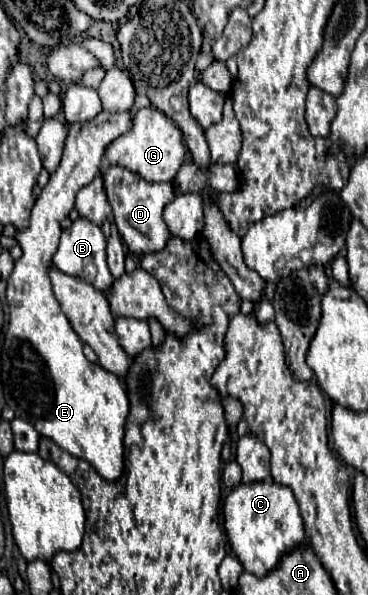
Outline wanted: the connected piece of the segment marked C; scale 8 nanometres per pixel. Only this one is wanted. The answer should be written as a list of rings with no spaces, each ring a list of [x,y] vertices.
[[[275,482],[239,484],[223,504],[225,532],[243,568],[255,576],[265,576],[279,564],[279,558],[305,540],[305,526],[299,504],[291,488]]]

